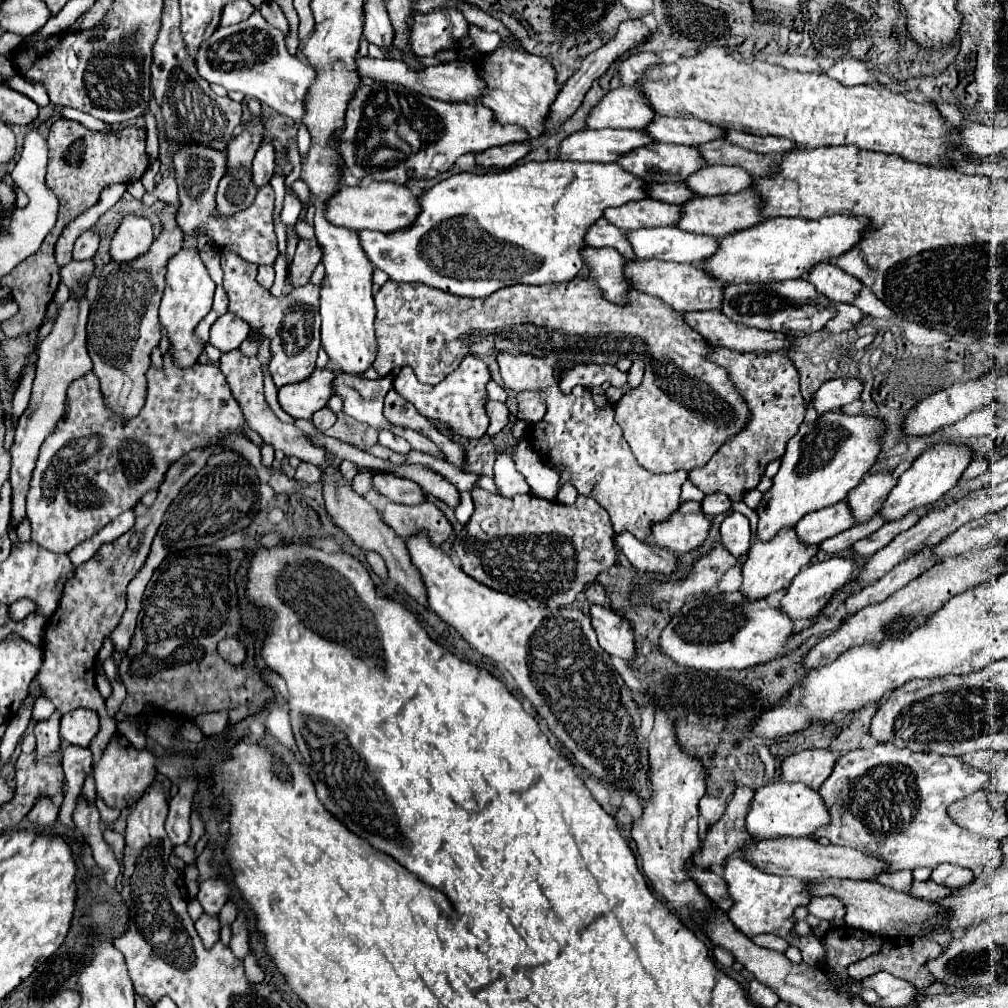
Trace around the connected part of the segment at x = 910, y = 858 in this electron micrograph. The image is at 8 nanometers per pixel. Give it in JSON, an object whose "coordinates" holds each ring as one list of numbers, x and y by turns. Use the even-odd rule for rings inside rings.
{"coordinates":[[882,742,870,750,852,750,836,760,832,774,818,790,830,812,830,824,818,828,814,840,826,836,832,844,878,856,878,860,886,860,894,872,904,868,914,870,918,866,936,868,942,862,974,872,982,866,996,868,1002,862,1000,844,960,828,946,814,948,804,968,794,998,792,994,788,980,790,988,780,990,776,986,776,986,772,966,766,954,756,938,756,934,752,916,754,906,748,896,748,890,742]]}

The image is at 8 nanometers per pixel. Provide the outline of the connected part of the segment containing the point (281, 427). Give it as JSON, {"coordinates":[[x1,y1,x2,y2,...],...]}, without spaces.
{"coordinates":[[232,350,232,352,226,352,222,354,220,358,220,370,222,374,226,376,228,380,228,386,232,390,232,396,236,398,236,402,240,404,240,410,246,418,246,424,258,432,262,436,262,440,266,444,272,444,276,450,282,450,286,456,296,456,304,462,312,462,320,468,326,468,326,458,328,458,328,452,324,452,322,448,314,446,310,442,310,438,298,430,294,424,286,424,286,422,280,422,274,412,270,410,270,406,266,404,264,400,264,390,262,390,262,382,264,382,264,372,262,372,262,364,258,362,258,358,248,358,244,356,240,350]]}

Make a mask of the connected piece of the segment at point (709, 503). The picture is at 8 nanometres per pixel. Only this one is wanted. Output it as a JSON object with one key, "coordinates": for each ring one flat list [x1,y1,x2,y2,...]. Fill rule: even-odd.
{"coordinates":[[714,492,710,496,704,496,702,500,702,510,706,516,716,516,716,514,722,514,726,510,730,510,730,498,728,496,722,496,722,492]]}

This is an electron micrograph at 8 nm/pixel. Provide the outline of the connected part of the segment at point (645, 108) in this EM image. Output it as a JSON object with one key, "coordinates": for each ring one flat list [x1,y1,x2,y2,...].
{"coordinates":[[634,88,610,90,590,110,586,128,634,128,640,130,654,118,652,108]]}

